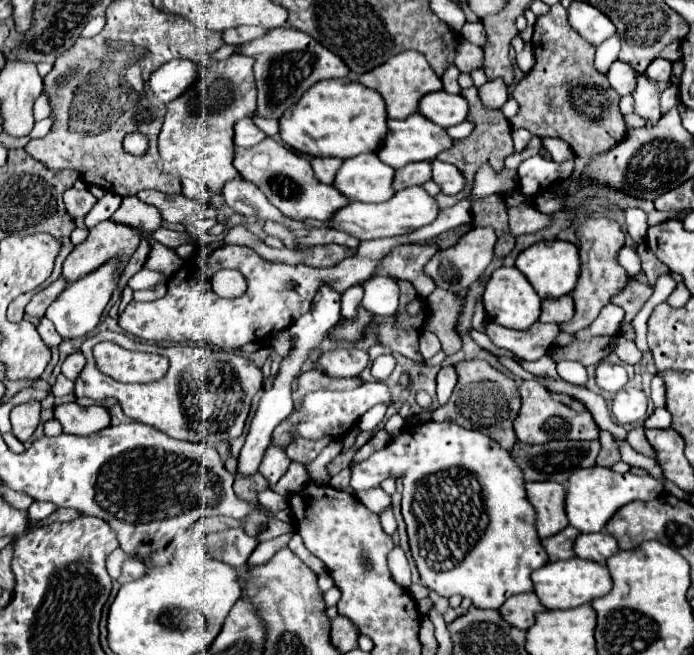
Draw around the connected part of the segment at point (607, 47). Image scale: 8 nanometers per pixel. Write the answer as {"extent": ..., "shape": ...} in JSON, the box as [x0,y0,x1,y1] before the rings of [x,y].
{"extent":[594,34,620,76],"shape":[[[614,34],[610,40],[606,40],[598,50],[596,50],[596,58],[594,58],[594,68],[600,70],[600,74],[608,76],[610,66],[614,64],[614,60],[618,60],[618,52],[620,52],[620,40]]]}

